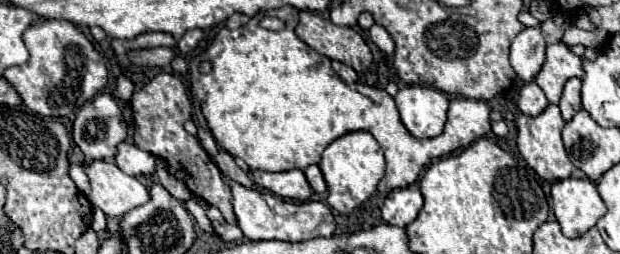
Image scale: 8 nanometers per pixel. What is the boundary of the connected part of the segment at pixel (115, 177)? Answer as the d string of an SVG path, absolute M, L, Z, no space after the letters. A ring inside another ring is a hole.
M94 161L92 165L84 165L84 171L92 183L92 189L88 195L90 203L102 209L106 217L122 217L134 207L140 207L142 203L150 201L150 191L146 189L146 185L142 185L136 177L130 177L124 171L120 171L112 161Z

